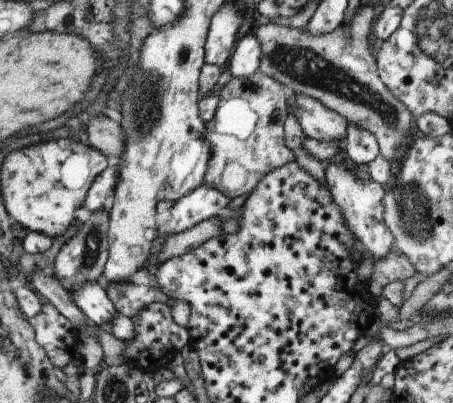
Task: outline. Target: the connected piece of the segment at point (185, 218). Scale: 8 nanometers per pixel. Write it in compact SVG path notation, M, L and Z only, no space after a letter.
M201 184L179 200L168 204L170 219L156 231L159 236L163 233L171 235L186 231L201 221L227 211L229 202L228 195L225 197L217 189Z

